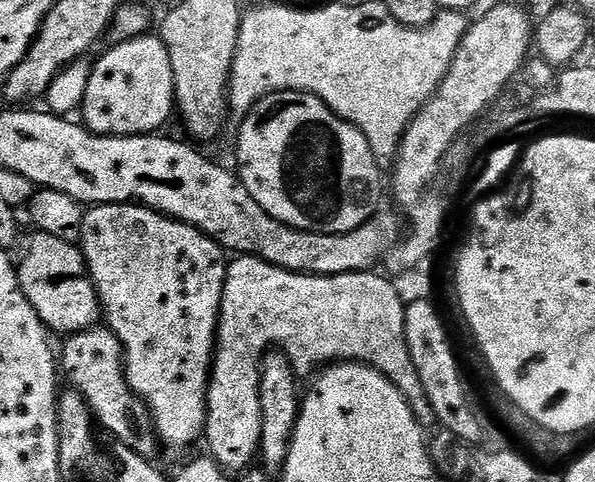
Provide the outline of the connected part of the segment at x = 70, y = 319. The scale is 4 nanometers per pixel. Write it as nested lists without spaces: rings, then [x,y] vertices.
[[[34,231],[29,245],[25,248],[25,257],[17,268],[17,277],[21,289],[31,306],[39,314],[46,329],[64,334],[84,332],[98,323],[102,315],[101,301],[97,298],[97,287],[89,279],[85,253],[76,243],[63,241],[51,234]]]

